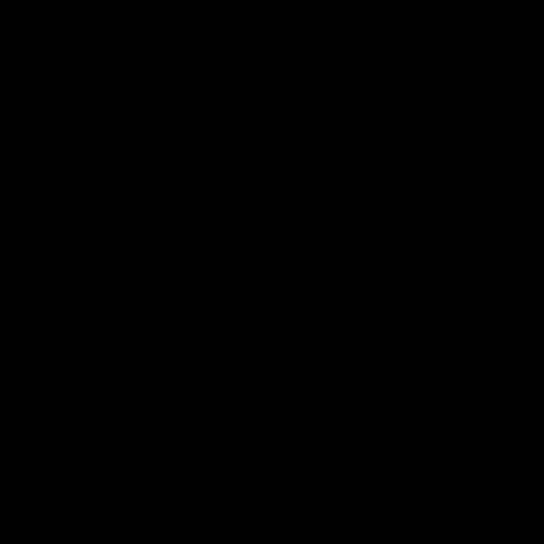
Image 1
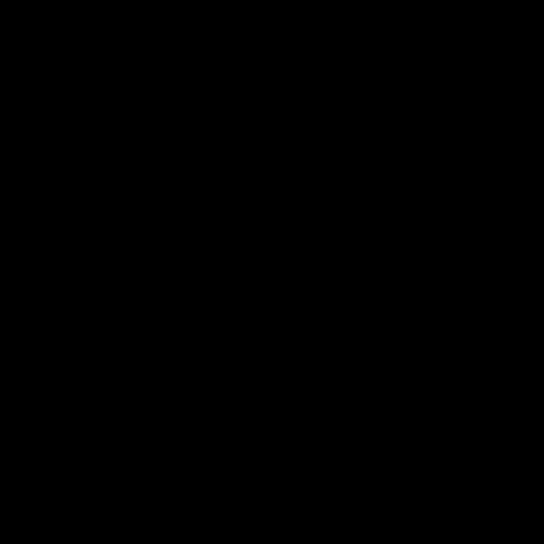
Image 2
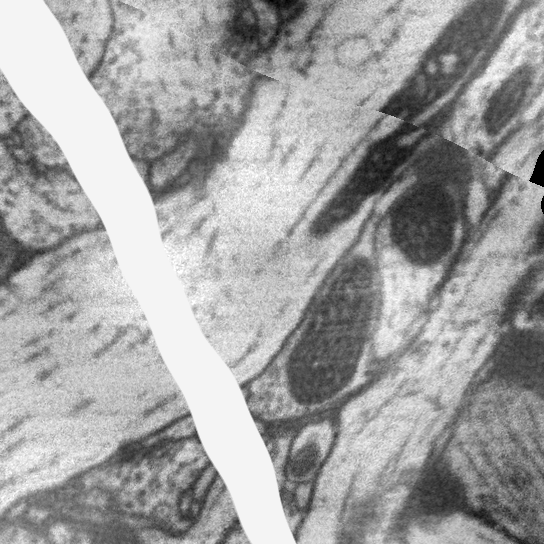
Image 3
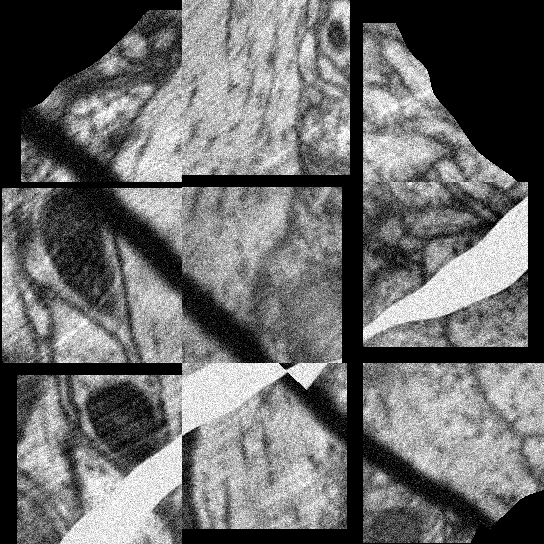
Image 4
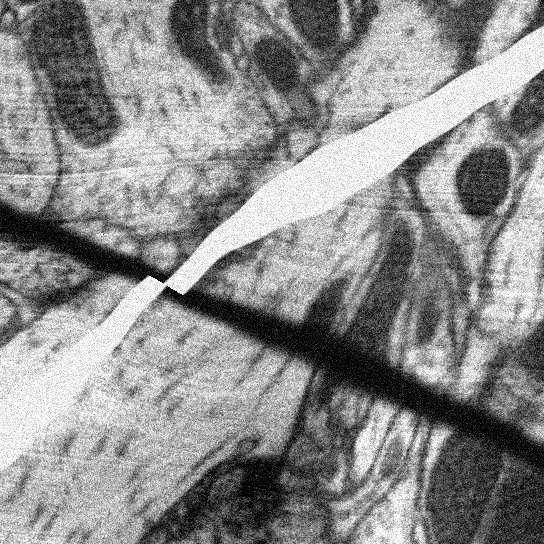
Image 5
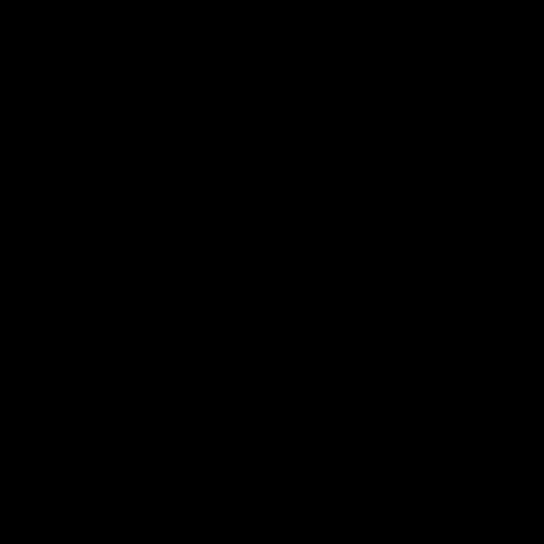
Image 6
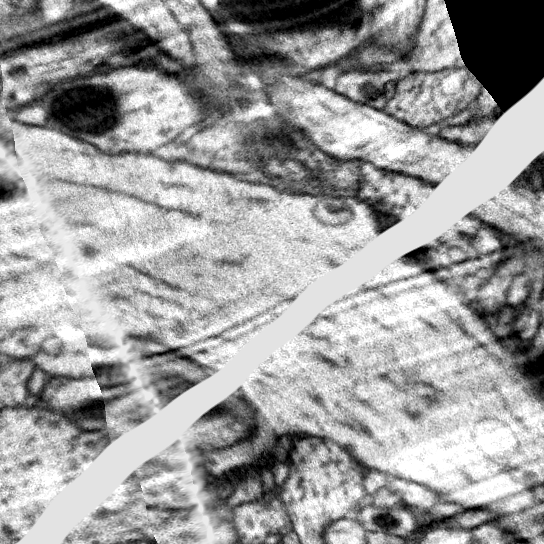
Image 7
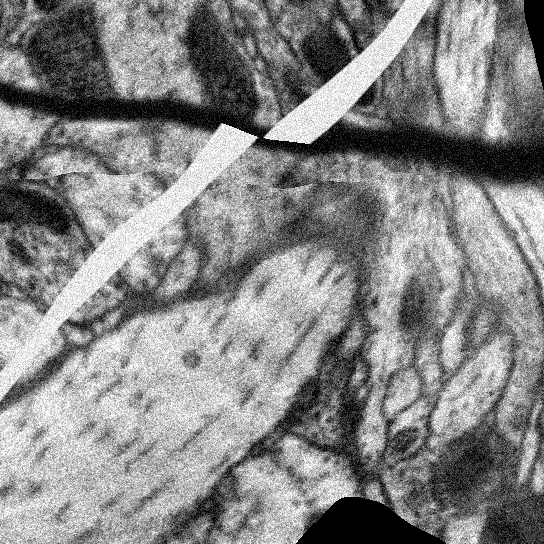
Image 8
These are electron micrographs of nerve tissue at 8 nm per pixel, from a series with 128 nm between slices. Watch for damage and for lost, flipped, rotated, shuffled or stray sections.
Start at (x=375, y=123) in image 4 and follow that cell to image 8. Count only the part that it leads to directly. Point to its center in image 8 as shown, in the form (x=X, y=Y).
(x=20, y=329)

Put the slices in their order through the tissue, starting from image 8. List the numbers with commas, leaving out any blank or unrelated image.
8, 5, 3, 4, 7

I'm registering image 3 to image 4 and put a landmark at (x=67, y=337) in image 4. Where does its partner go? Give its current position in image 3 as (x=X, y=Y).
(x=404, y=300)

